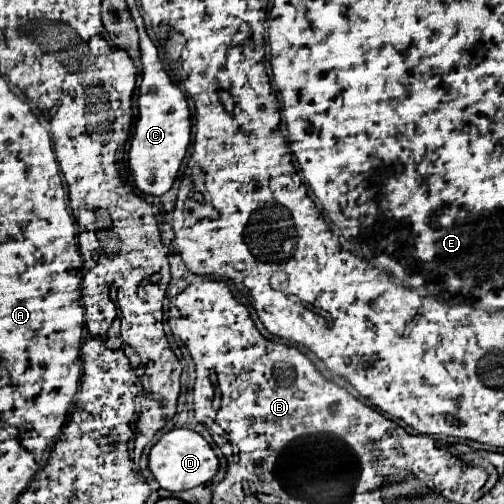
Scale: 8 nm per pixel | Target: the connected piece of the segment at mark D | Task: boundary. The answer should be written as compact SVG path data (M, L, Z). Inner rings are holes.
M183 428L171 430L163 434L149 452L149 470L153 478L159 482L159 486L169 492L181 492L201 486L215 476L217 468L219 468L219 460L213 448L207 444L203 436L199 436L193 430L183 430Z

